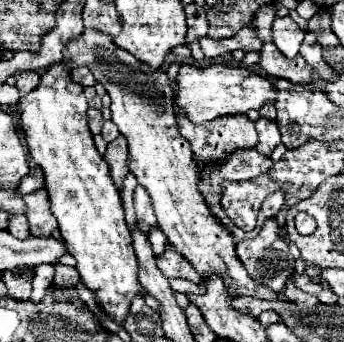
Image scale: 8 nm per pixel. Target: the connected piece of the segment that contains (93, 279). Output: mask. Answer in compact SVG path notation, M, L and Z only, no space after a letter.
M57 63L41 75L41 83L31 93L19 99L17 109L31 159L45 175L51 213L59 223L67 251L77 261L81 281L95 291L103 311L121 323L129 313L131 299L141 287L137 279L137 259L131 247L131 233L125 223L119 189L109 175L109 165L95 149L93 133L87 125L89 105L83 87L71 81L67 65Z

